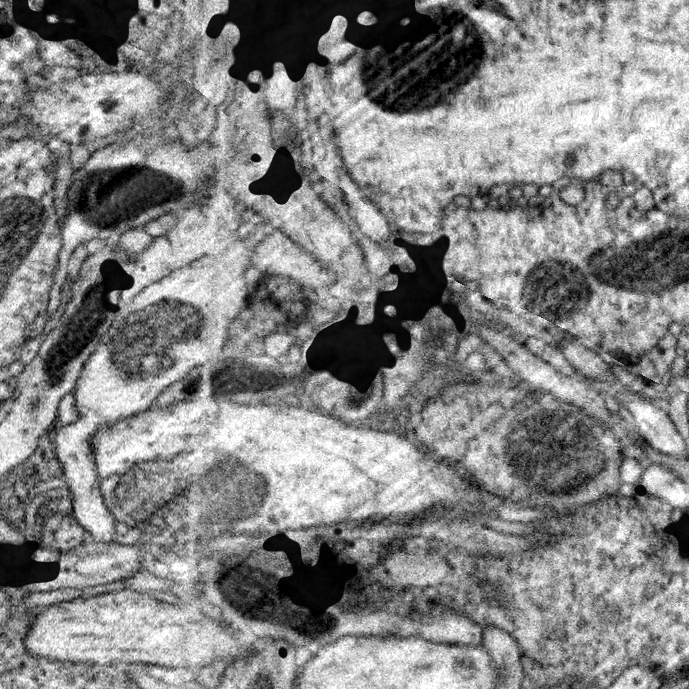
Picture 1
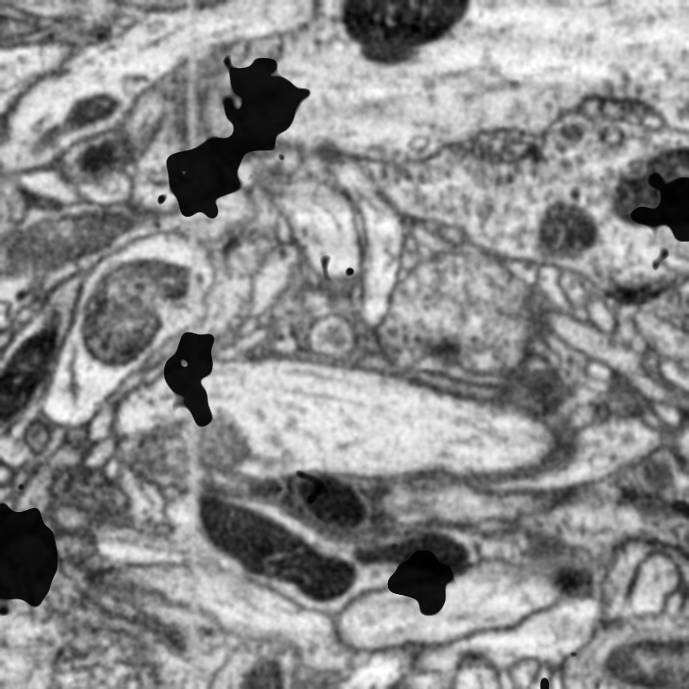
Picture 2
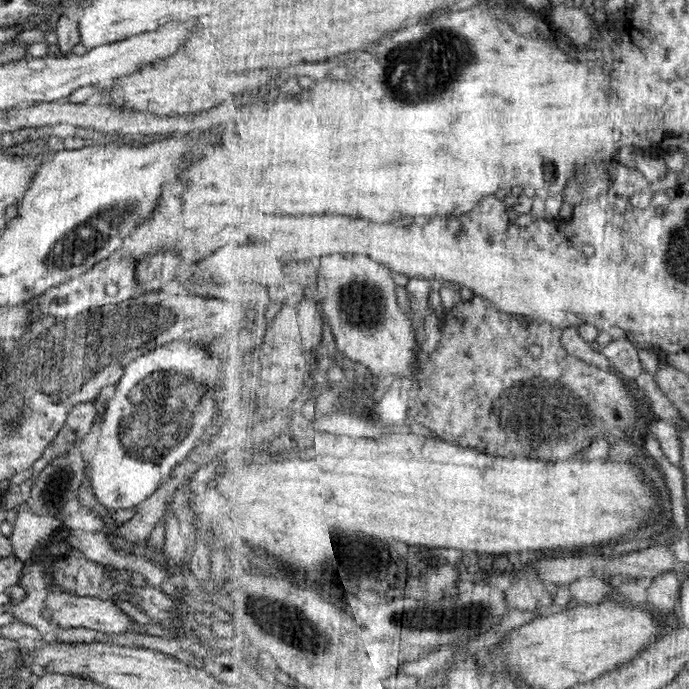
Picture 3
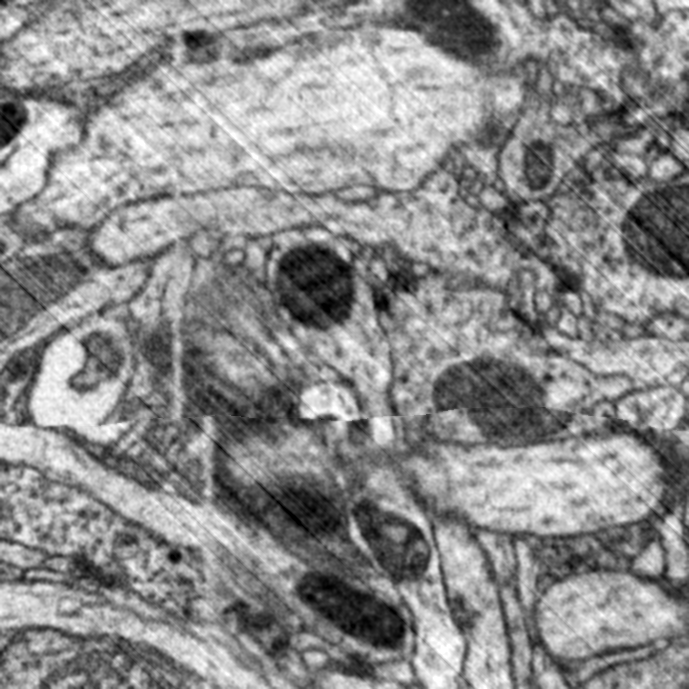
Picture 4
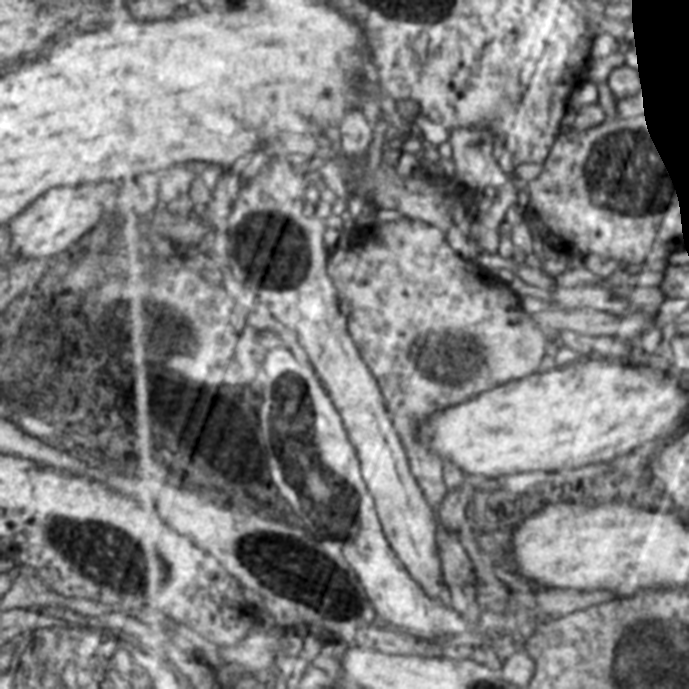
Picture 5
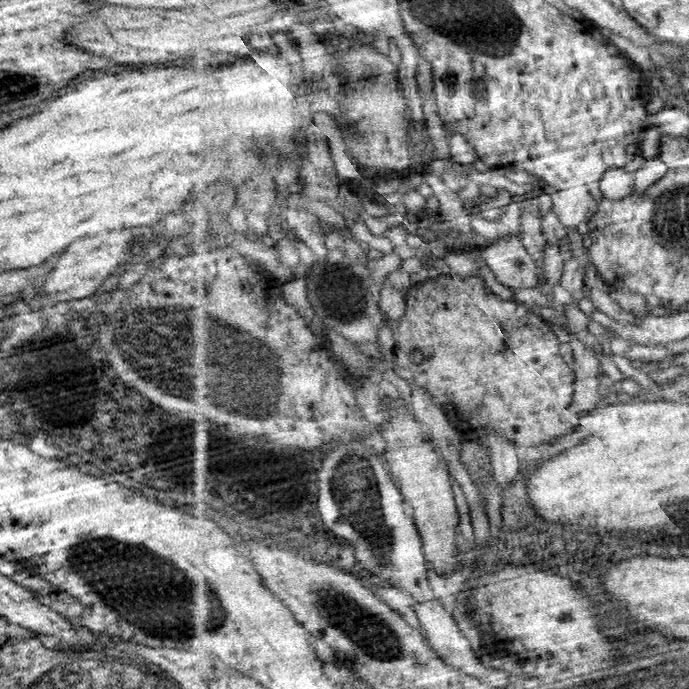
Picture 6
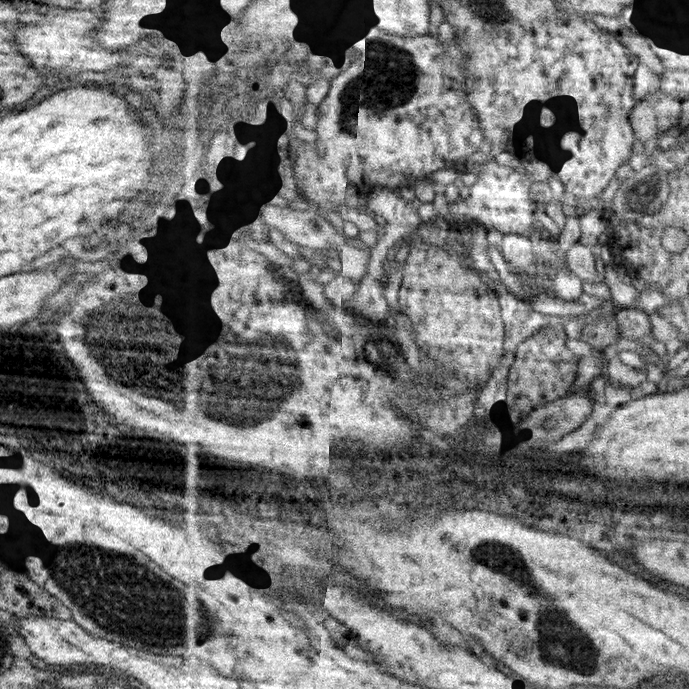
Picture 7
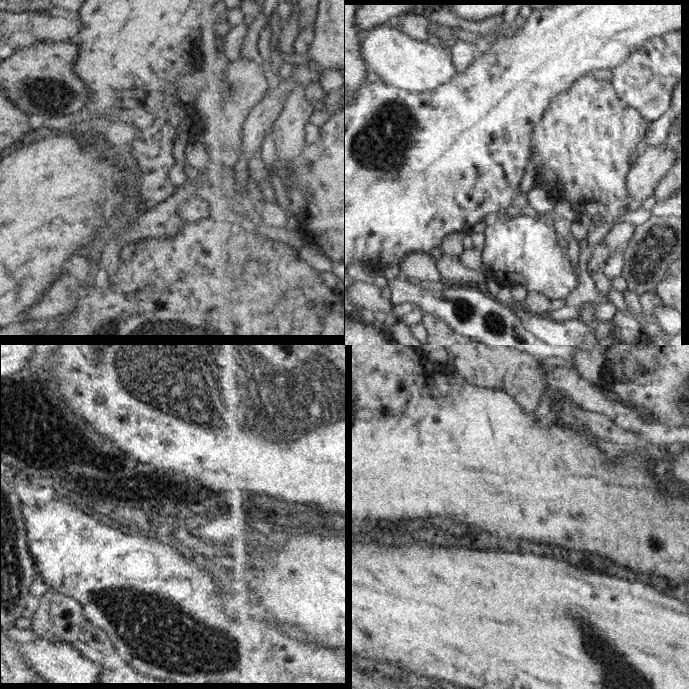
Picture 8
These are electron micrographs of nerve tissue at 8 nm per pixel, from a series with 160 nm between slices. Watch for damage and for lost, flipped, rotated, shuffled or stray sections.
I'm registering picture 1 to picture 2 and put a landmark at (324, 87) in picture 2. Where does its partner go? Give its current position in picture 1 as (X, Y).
(329, 124)

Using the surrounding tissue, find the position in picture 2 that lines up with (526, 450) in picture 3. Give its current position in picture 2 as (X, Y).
(491, 384)

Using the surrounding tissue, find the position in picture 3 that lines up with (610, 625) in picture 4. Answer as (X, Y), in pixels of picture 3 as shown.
(634, 639)

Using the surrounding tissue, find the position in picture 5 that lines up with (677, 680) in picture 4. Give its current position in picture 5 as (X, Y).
(624, 623)

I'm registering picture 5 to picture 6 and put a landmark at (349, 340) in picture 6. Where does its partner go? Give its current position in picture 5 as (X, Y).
(285, 296)

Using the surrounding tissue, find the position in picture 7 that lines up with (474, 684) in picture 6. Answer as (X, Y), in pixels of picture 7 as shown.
(468, 661)

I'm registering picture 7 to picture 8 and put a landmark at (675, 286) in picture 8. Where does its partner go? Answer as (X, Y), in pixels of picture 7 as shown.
(654, 240)

